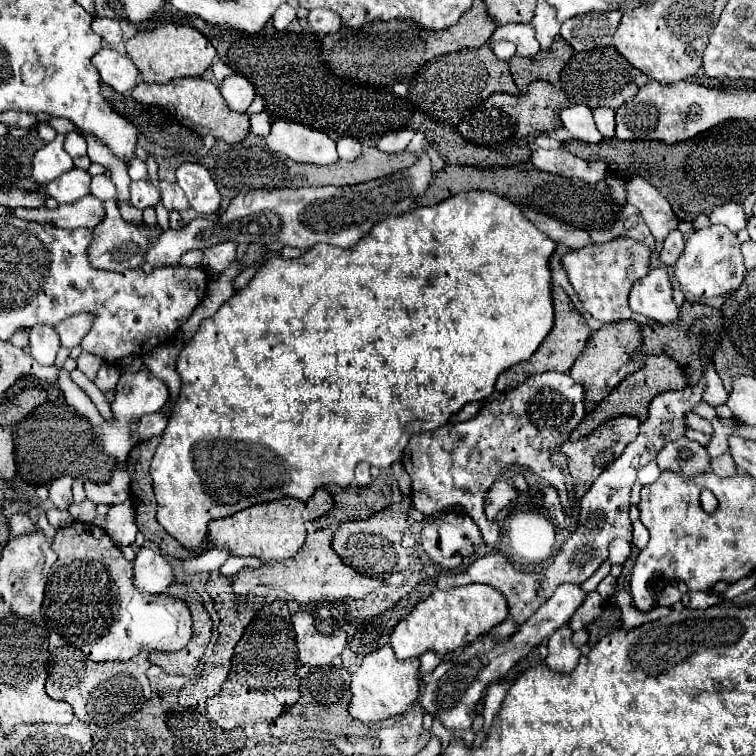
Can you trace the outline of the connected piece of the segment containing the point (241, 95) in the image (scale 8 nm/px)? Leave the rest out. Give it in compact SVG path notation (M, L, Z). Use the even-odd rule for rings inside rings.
M231 74L221 82L221 96L233 112L247 112L249 104L253 102L255 90L247 78Z

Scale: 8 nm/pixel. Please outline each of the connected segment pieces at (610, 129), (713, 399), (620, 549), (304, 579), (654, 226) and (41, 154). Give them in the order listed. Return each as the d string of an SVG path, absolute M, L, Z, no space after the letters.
M593 108L595 124L599 132L605 136L605 140L615 138L615 112L611 108Z
M707 364L707 366L705 366L705 374L703 374L703 376L707 378L707 390L705 390L705 394L703 394L703 400L705 400L709 406L713 406L713 408L725 404L725 400L727 400L729 394L727 394L727 390L723 388L721 378L717 376L713 364Z
M613 540L609 544L609 562L611 564L623 564L631 554L631 542L627 540Z
M317 530L307 534L307 540L301 546L301 552L297 552L297 556L277 564L269 562L255 570L251 568L241 570L237 574L237 584L233 586L233 592L253 594L253 592L271 592L279 588L279 590L287 590L287 594L297 598L297 602L301 604L313 604L317 596L321 598L321 594L327 592L325 584L329 584L329 588L345 588L345 594L347 594L347 588L353 588L353 594L347 594L347 596L365 596L365 592L373 592L373 588L377 588L381 580L371 576L359 576L357 572L353 572L353 568L343 564L343 560L333 552L331 540L333 540L333 532L329 530Z
M639 174L625 178L623 184L627 192L627 202L635 204L641 210L641 216L649 226L653 238L657 242L663 242L665 234L675 230L675 224L679 224L677 216L671 210L671 204Z
M57 134L57 138L45 144L33 158L33 180L39 186L47 186L61 174L73 168L73 158L63 152L65 134Z

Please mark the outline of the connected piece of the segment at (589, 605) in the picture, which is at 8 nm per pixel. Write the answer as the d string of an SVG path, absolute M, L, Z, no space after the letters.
M593 592L593 594L589 594L585 600L583 600L583 604L575 610L575 614L571 616L571 620L567 622L567 626L571 628L571 630L581 630L581 628L585 628L587 624L591 624L599 614L601 614L601 604L603 604L603 600L601 600L601 596L597 594L597 592Z

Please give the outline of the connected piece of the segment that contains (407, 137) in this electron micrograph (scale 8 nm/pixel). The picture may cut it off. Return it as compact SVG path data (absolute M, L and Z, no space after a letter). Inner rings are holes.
M397 130L397 132L387 132L385 136L381 136L381 140L377 142L377 148L383 152L403 152L407 148L407 144L413 138L413 130Z

